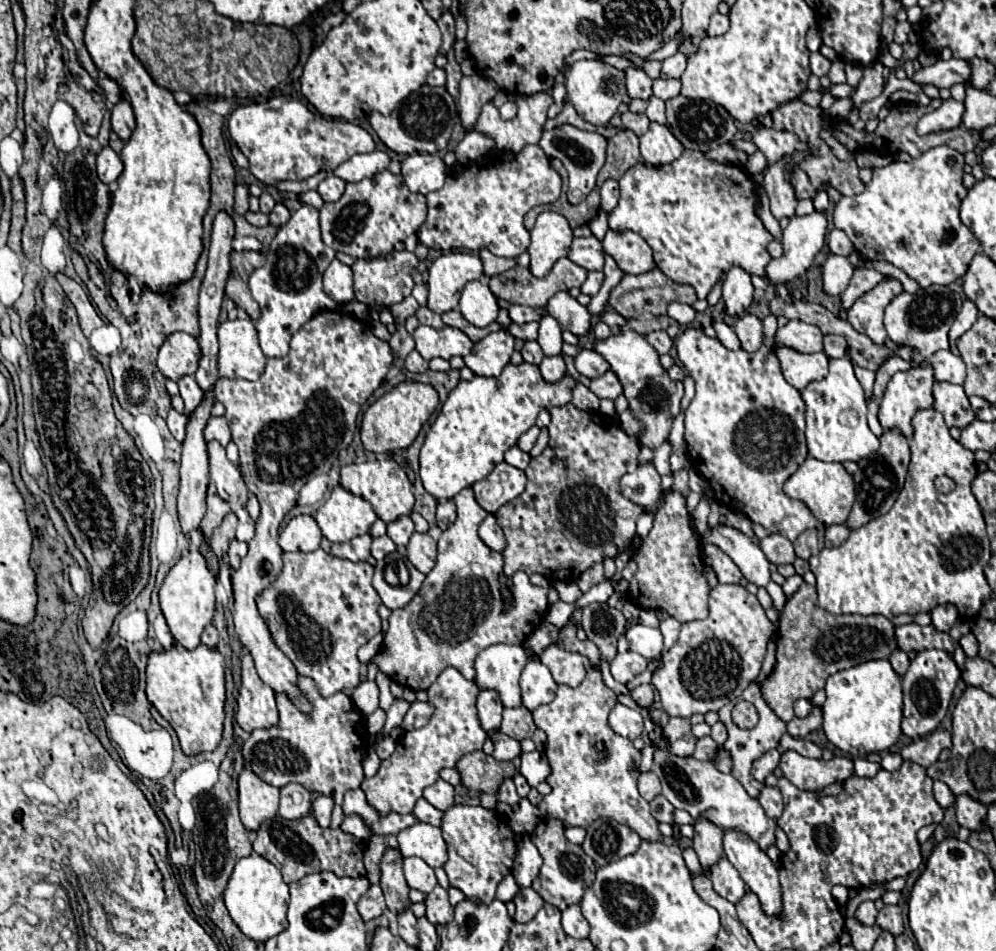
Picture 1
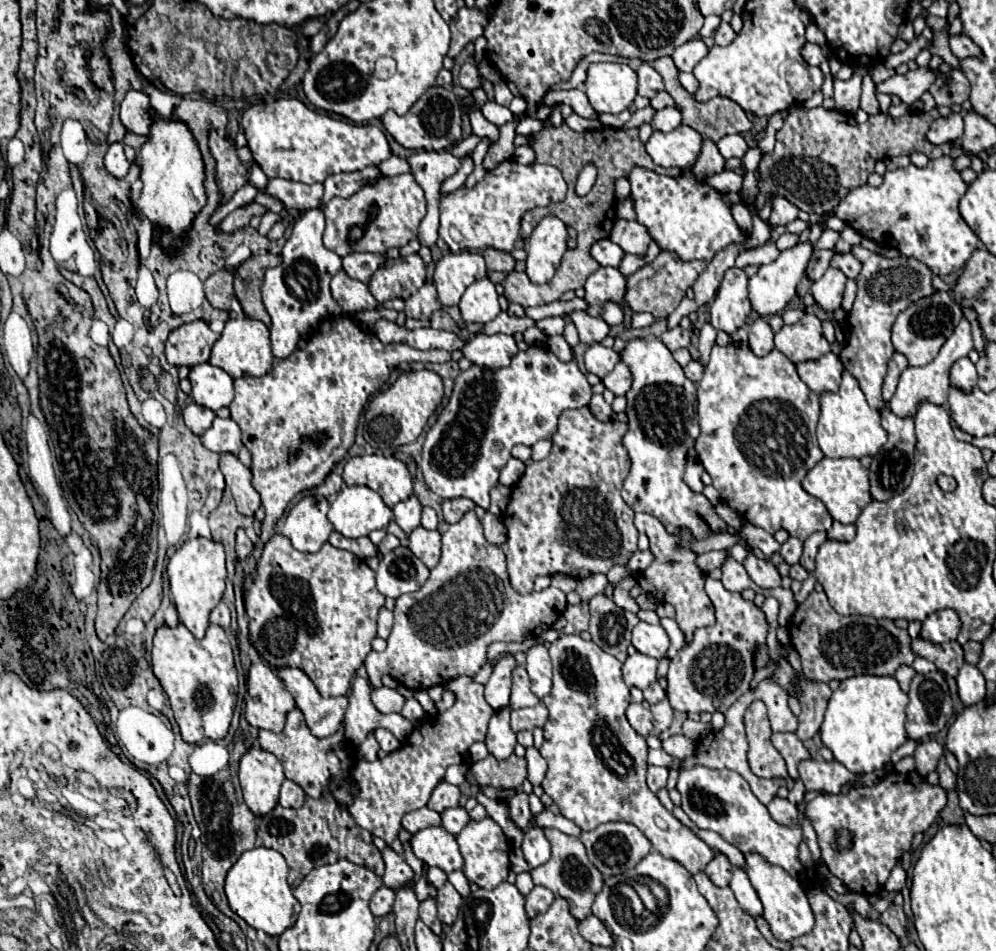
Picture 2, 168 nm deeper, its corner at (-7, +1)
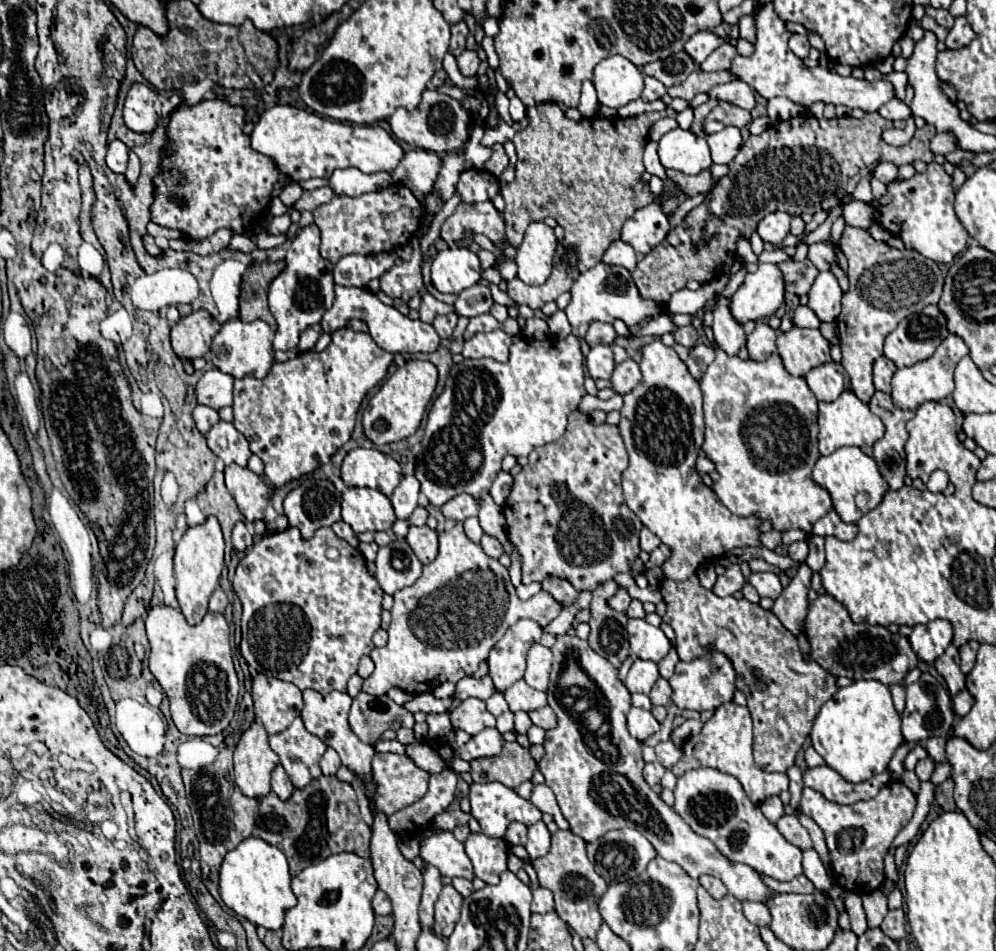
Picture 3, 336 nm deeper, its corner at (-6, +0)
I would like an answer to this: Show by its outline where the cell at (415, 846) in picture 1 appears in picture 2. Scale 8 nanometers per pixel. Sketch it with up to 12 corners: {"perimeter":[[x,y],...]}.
{"perimeter":[[444,827],[418,831],[414,855],[446,873],[464,867],[456,837]]}

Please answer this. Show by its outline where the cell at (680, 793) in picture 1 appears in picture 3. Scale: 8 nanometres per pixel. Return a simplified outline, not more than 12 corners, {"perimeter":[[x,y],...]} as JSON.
{"perimeter":[[695,768],[673,810],[729,860],[775,880],[803,872],[735,776]]}

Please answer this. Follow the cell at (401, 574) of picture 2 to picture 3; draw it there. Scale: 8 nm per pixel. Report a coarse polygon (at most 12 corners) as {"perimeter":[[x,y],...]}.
{"perimeter":[[405,540],[379,548],[375,578],[385,594],[413,586],[423,564]]}

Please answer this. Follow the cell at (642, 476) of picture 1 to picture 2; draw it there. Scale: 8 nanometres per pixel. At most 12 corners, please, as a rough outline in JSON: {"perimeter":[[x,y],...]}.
{"perimeter":[[658,339],[628,341],[622,487],[696,539],[728,525],[684,483],[696,383]]}

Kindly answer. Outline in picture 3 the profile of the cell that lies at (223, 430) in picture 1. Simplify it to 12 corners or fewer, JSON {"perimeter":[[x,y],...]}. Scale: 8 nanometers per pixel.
{"perimeter":[[219,420],[207,446],[225,464],[247,466],[247,438],[231,422]]}

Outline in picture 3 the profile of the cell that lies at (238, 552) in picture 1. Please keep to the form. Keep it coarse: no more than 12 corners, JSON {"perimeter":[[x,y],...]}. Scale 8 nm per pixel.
{"perimeter":[[243,522],[233,528],[233,548],[245,552],[251,548],[251,534]]}

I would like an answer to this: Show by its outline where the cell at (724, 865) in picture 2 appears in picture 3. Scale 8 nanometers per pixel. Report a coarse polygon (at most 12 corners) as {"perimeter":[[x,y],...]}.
{"perimeter":[[701,876],[699,884],[717,900],[727,886],[715,876]]}

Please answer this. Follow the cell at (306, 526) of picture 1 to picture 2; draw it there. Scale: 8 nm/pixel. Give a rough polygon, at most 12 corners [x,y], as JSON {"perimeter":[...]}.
{"perimeter":[[308,493],[290,509],[282,535],[316,553],[334,531],[330,501]]}

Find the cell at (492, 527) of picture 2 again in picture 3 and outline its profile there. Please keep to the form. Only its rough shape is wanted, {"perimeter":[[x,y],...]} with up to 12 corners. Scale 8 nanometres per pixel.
{"perimeter":[[483,534],[481,548],[487,556],[499,558],[503,544],[489,534]]}

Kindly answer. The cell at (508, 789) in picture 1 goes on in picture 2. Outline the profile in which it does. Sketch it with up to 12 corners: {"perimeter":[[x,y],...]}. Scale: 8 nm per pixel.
{"perimeter":[[518,793],[508,801],[510,819],[528,829],[528,795]]}

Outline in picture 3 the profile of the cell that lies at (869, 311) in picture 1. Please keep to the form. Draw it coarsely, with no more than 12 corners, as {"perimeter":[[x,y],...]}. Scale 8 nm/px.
{"perimeter":[[845,226],[837,316],[851,390],[869,402],[889,332],[937,304],[943,274]]}

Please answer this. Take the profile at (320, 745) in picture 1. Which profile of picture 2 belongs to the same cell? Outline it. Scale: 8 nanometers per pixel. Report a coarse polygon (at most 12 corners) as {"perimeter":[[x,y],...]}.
{"perimeter":[[300,709],[258,743],[306,795],[352,805],[354,755],[344,729],[318,739]]}

